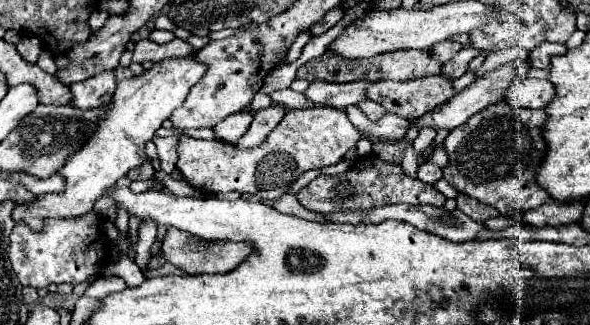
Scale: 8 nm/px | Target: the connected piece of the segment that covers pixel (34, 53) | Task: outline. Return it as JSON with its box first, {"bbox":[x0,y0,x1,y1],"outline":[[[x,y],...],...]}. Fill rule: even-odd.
{"bbox":[16,35,44,64],"outline":[[[29,35],[24,36],[23,39],[16,44],[16,48],[18,48],[18,52],[22,54],[22,58],[26,58],[30,64],[36,64],[36,60],[38,60],[44,44],[42,44],[42,41],[38,37]]]}

